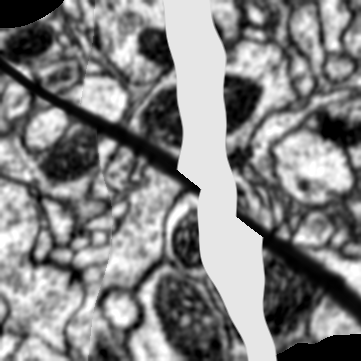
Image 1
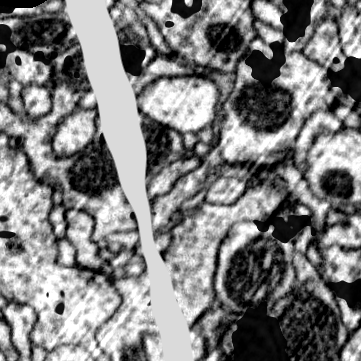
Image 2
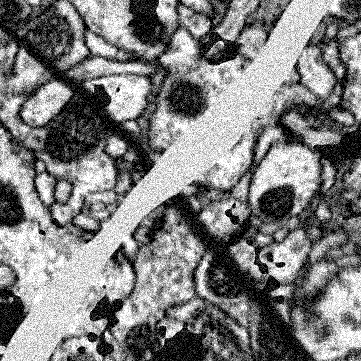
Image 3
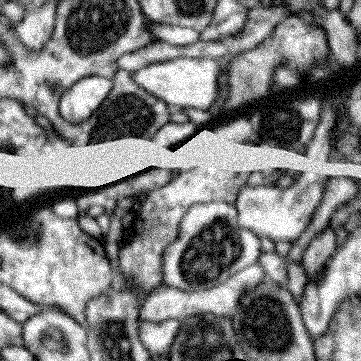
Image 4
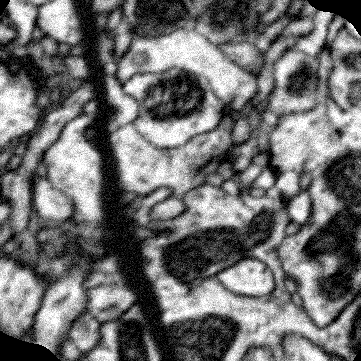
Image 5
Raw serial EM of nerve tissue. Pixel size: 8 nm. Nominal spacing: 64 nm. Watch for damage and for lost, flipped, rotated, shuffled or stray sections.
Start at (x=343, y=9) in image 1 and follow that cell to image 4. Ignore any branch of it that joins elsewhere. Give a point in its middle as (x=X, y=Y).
(x=341, y=35)

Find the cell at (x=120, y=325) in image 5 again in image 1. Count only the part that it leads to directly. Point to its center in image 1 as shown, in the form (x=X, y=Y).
(x=142, y=41)

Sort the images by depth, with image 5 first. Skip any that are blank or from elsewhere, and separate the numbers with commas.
5, 4, 3, 2, 1

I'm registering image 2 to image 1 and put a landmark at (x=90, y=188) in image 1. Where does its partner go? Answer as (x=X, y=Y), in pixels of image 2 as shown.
(x=114, y=198)

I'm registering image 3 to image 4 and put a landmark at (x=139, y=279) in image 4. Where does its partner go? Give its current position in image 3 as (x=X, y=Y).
(x=164, y=285)

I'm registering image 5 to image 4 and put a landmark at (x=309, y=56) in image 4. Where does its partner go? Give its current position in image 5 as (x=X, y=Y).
(x=58, y=224)

